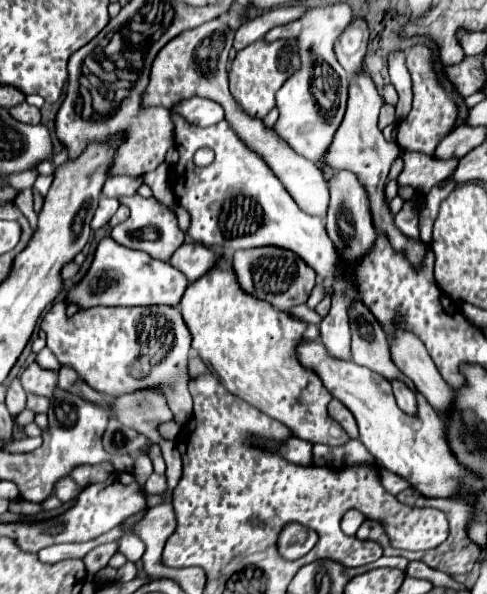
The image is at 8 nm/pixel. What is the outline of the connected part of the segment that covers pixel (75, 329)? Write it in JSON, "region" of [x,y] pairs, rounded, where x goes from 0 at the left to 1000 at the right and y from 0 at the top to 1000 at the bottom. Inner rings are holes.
{"region":[[[111,510],[86,534],[82,551],[94,557],[94,574],[107,594],[127,614],[148,614],[160,635],[168,635],[189,655],[242,668],[296,652],[337,652],[345,668],[357,668],[357,658],[386,658],[386,598],[390,598],[390,561],[378,547],[378,537],[366,517],[349,513],[312,513],[312,517],[189,517],[164,524],[152,534],[136,534],[136,513]]]}

